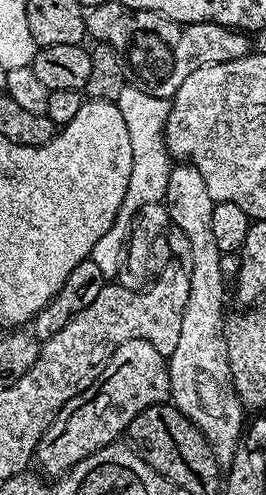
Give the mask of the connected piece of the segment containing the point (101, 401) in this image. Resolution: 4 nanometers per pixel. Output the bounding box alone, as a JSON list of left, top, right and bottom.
[34,340,170,478]

